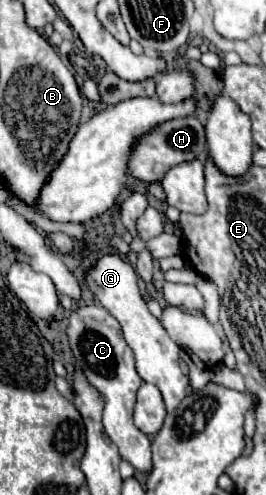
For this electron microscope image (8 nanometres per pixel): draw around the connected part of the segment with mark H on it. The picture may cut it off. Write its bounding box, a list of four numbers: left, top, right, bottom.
[128,115,206,183]

